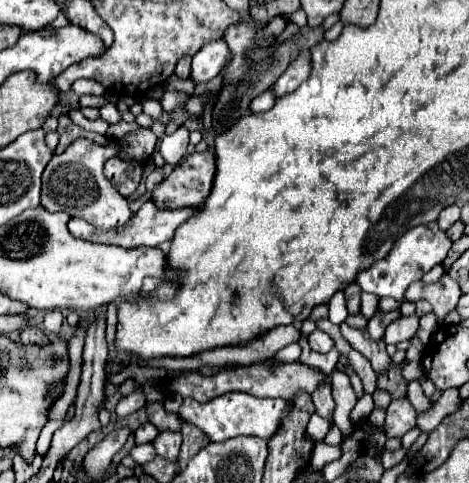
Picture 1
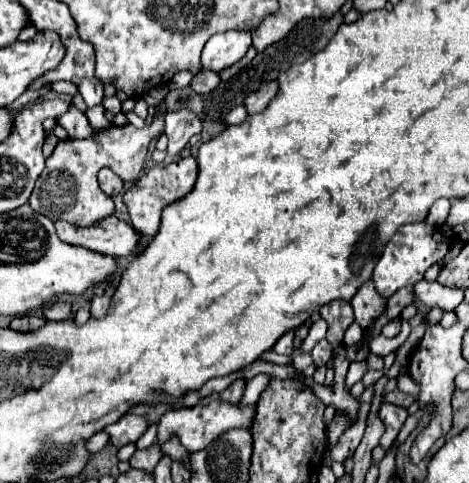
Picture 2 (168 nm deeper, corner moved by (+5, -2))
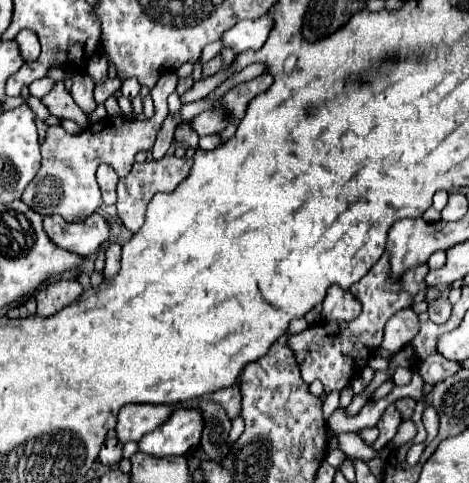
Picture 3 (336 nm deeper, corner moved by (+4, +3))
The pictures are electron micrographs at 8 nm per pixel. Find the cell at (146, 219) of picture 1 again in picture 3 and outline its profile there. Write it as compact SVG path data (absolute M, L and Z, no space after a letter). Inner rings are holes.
M98 213L78 223L68 223L60 215L48 215L42 225L54 245L82 257L94 253L108 239L108 225Z

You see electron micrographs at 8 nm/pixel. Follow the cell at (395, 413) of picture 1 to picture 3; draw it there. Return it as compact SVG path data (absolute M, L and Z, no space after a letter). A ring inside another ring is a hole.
M390 405L390 407L384 411L384 415L382 415L382 419L378 421L378 425L376 425L376 427L380 429L380 435L378 435L378 439L372 443L372 449L376 449L376 451L384 449L384 447L392 441L392 437L396 435L400 421L402 421L400 413L396 411L394 405Z

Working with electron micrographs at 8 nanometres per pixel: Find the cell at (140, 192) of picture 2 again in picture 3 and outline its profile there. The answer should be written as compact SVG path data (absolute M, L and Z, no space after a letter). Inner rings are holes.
M162 157L160 161L144 161L144 163L136 163L132 167L132 171L120 179L118 183L118 203L116 203L116 215L120 219L120 223L132 231L138 233L140 227L144 225L144 215L146 215L146 205L150 203L150 199L154 197L154 193L158 191L174 191L176 185L180 181L184 181L190 175L190 167L192 167L192 159L188 157Z

